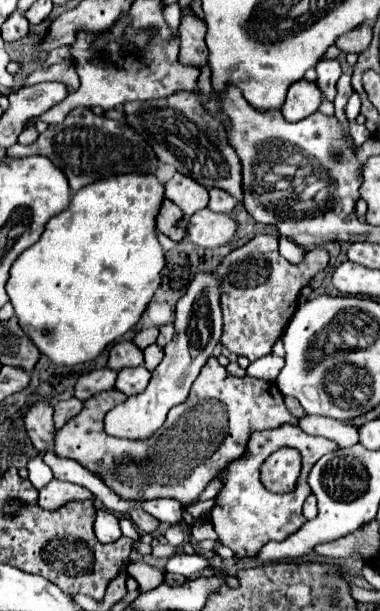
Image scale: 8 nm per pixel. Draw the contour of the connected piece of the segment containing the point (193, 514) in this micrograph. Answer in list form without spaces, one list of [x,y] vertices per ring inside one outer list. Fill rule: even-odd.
[[[212,498],[205,501],[200,501],[195,505],[189,506],[183,510],[183,519],[189,525],[193,525],[197,520],[199,520],[202,512],[204,512],[205,510],[212,510],[216,503],[216,498]]]

